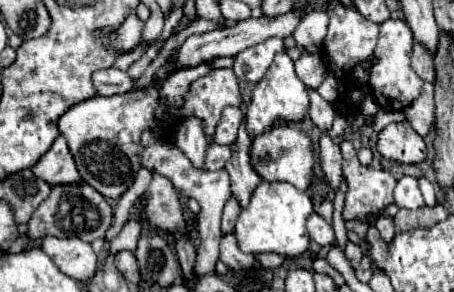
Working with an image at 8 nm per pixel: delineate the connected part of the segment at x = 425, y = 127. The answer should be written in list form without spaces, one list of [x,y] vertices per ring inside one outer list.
[[[424,82],[422,94],[416,102],[412,102],[404,110],[410,126],[420,134],[426,136],[434,124],[436,124],[436,106],[434,106],[434,86],[430,82]]]

